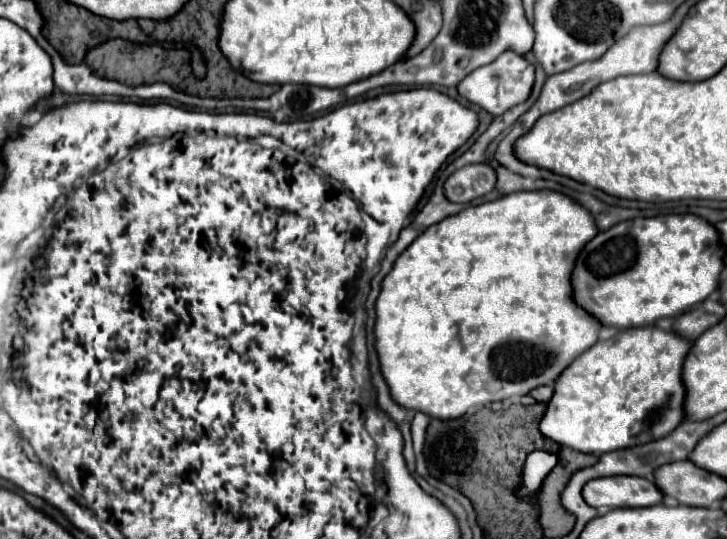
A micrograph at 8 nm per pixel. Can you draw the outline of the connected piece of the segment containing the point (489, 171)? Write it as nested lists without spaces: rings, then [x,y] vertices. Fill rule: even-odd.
[[[470,164],[456,170],[444,184],[450,202],[470,202],[488,194],[496,184],[496,170],[488,164]]]

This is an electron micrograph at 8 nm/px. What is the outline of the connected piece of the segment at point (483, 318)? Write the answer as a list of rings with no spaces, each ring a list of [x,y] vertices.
[[[536,190],[536,192],[514,192],[500,196],[498,200],[484,202],[480,206],[468,206],[460,210],[458,214],[438,222],[438,226],[430,226],[426,234],[422,234],[418,240],[414,240],[404,252],[398,262],[394,262],[394,270],[384,278],[382,292],[376,300],[376,350],[380,358],[382,376],[390,386],[392,398],[402,404],[404,408],[414,408],[420,412],[426,412],[432,418],[452,420],[460,418],[468,412],[472,406],[486,406],[490,402],[502,402],[510,396],[526,396],[534,388],[544,384],[554,384],[556,378],[570,366],[576,356],[580,356],[584,350],[594,346],[598,342],[598,332],[602,324],[598,324],[598,318],[586,314],[586,310],[580,310],[580,306],[574,302],[572,292],[572,270],[576,264],[578,254],[598,234],[598,226],[594,216],[588,208],[574,202],[572,198],[554,192],[554,190]]]

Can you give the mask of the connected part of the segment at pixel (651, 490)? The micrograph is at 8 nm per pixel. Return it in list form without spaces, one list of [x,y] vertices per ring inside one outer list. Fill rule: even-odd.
[[[608,476],[590,480],[584,490],[584,500],[594,506],[626,508],[626,506],[656,506],[664,500],[658,486],[640,476]]]

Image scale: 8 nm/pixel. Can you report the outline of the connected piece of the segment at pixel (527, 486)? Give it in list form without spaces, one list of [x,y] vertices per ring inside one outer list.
[[[535,450],[527,456],[524,465],[524,482],[522,482],[522,488],[518,490],[520,496],[528,496],[528,494],[534,494],[542,480],[550,474],[550,470],[556,466],[558,462],[558,456],[556,454]]]

